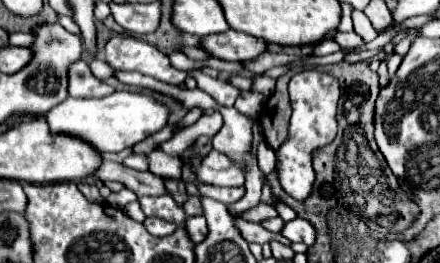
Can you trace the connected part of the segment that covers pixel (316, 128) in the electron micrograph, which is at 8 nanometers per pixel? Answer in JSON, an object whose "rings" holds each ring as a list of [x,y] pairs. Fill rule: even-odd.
{"rings":[[[302,71],[290,79],[290,101],[292,101],[292,119],[290,119],[290,137],[278,149],[278,173],[282,189],[298,201],[304,201],[314,185],[312,169],[312,151],[324,147],[336,137],[336,109],[340,99],[340,85],[332,75],[320,71]]]}

